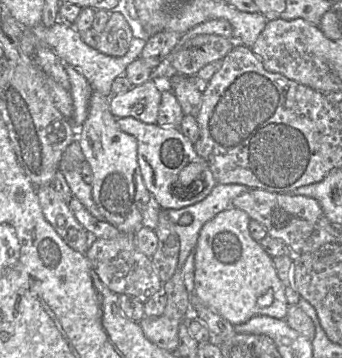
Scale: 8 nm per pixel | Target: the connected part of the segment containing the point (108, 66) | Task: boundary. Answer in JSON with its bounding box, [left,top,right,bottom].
[27,21,146,100]

